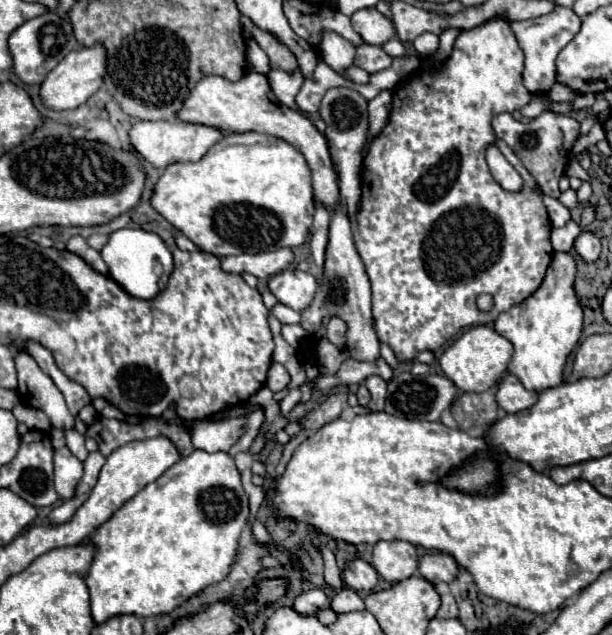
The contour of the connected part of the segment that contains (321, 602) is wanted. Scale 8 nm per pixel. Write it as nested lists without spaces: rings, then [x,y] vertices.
[[[317,587],[309,589],[309,591],[303,591],[301,595],[297,595],[295,605],[293,605],[293,609],[297,613],[301,613],[301,615],[315,615],[319,609],[325,609],[325,607],[329,607],[329,599]]]

